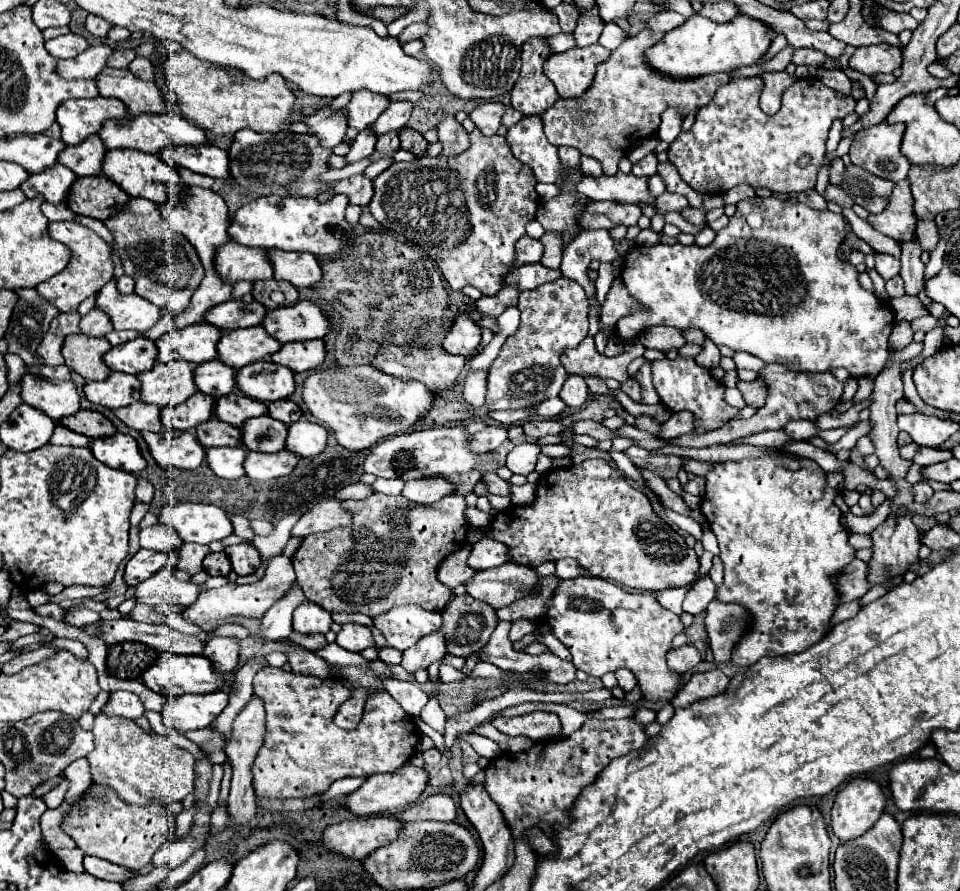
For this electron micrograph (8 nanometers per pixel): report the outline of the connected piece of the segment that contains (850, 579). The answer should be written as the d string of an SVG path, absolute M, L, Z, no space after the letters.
M852 560L850 566L846 566L838 576L838 592L842 592L840 602L852 602L856 598L862 598L868 590L868 564L862 560Z

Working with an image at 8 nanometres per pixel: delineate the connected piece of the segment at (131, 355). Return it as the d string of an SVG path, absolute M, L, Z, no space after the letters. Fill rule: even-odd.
M138 336L136 340L114 346L110 352L106 352L104 362L110 366L110 370L140 374L158 362L158 348L154 340Z

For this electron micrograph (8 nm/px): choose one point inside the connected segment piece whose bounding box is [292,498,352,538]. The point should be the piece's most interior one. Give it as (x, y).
(329, 513)

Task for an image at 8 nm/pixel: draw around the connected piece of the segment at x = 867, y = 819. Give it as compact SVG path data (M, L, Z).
M856 778L836 794L832 806L832 832L842 842L866 834L880 818L886 796L874 780Z

